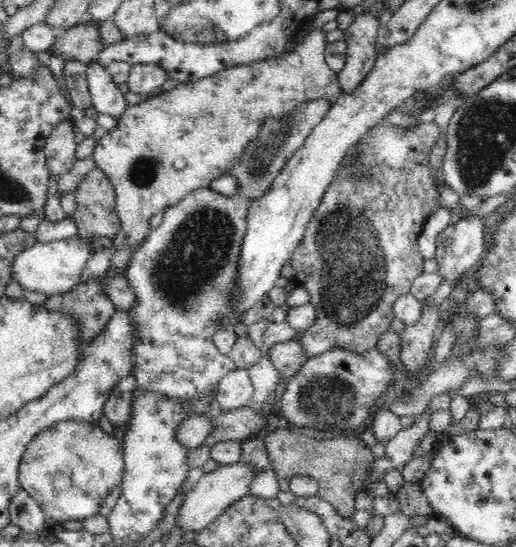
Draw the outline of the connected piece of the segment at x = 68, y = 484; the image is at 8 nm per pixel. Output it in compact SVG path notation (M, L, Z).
M62 420L40 430L26 446L19 467L21 489L30 494L45 516L61 523L99 514L106 496L121 486L124 449L98 422Z

